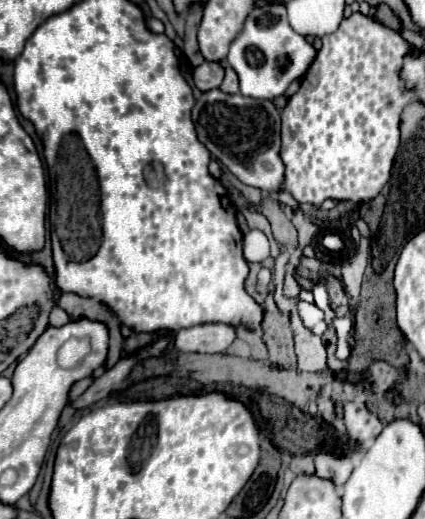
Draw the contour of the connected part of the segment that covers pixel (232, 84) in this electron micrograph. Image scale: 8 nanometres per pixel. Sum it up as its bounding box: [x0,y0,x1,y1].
[219,67,239,93]

